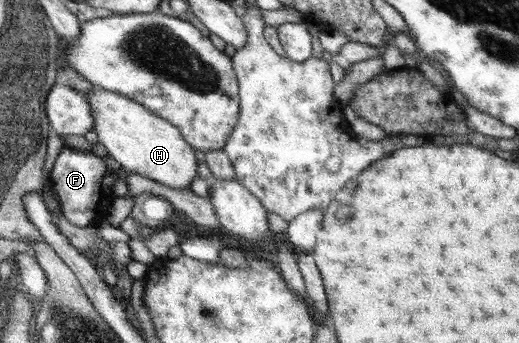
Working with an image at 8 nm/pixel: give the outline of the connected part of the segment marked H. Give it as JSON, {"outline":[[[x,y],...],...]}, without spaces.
{"outline":[[[97,86],[86,98],[94,114],[93,130],[98,141],[105,146],[108,158],[120,163],[123,172],[144,175],[170,189],[188,189],[192,179],[198,177],[195,146],[189,143],[183,137],[182,131],[167,118],[160,117],[142,103],[123,94]]]}

